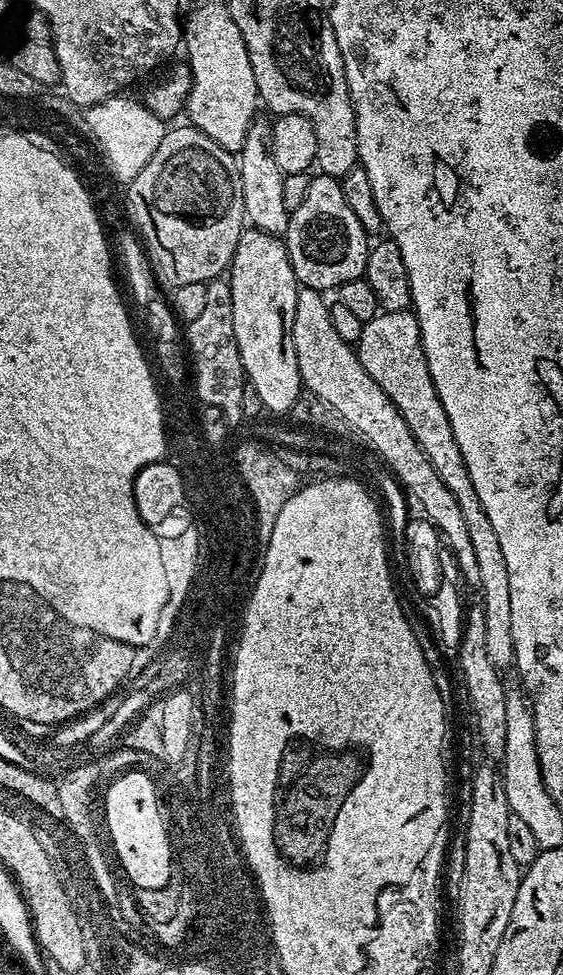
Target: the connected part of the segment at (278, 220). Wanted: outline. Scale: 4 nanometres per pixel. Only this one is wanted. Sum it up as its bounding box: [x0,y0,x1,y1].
[238,118,290,237]

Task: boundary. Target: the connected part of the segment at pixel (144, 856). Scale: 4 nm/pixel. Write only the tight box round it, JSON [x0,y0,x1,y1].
[102,771,168,890]

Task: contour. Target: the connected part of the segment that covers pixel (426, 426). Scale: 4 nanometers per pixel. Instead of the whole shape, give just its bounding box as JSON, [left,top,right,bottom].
[354,310,516,670]

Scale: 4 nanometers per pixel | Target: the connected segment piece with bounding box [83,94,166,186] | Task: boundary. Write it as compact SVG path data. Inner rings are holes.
M117 94L98 102L94 107L83 113L86 122L93 132L93 138L113 164L117 175L121 176L121 185L126 186L126 174L132 174L132 180L142 174L142 166L154 158L154 150L162 142L166 131L165 121L158 119L148 108L147 103L131 100L128 94Z

